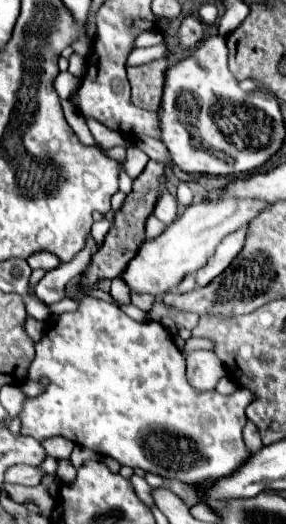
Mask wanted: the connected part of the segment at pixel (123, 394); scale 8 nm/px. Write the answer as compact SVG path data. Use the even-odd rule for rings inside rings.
M83 297L79 301L79 309L75 313L63 313L59 317L57 325L53 325L43 335L43 339L35 345L35 359L33 359L33 363L29 367L29 379L41 379L41 377L47 377L49 379L47 391L43 395L35 397L35 399L27 399L23 411L19 413L19 417L21 417L21 435L35 437L37 441L43 441L43 439L49 439L49 437L35 435L35 433L55 433L55 435L61 435L61 437L65 437L65 439L81 445L81 447L93 449L95 453L99 451L105 457L113 457L121 465L127 465L131 469L141 467L143 471L151 471L151 473L157 473L161 477L175 477L175 479L179 477L179 481L183 481L183 483L199 483L199 481L205 481L209 477L213 477L213 479L217 479L217 477L229 477L251 455L251 451L247 451L247 447L243 443L241 429L243 429L243 423L245 423L245 407L247 407L247 403L251 403L255 399L255 395L251 391L247 391L247 389L237 389L229 397L225 397L225 395L221 395L217 391L195 391L191 387L191 383L187 381L187 377L185 377L185 357L177 349L171 333L159 321L139 323L139 321L127 317L113 303L107 303L107 301L101 301L101 299L93 299L93 297Z

